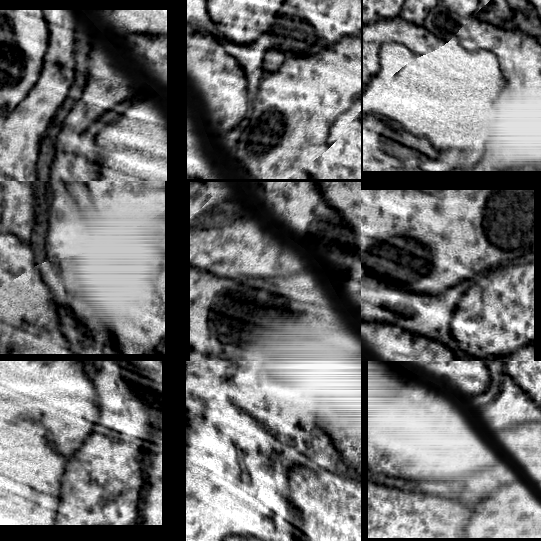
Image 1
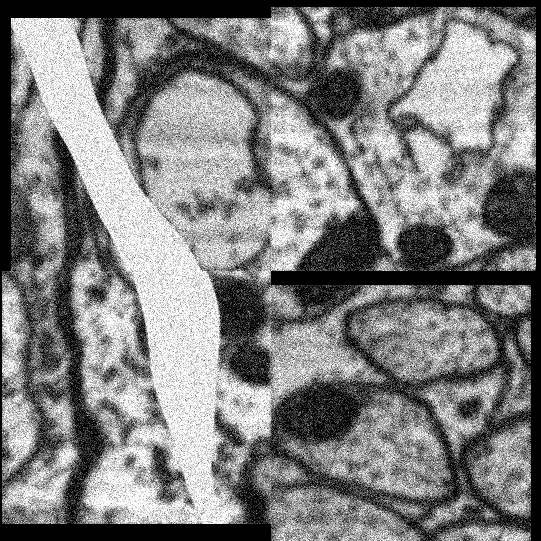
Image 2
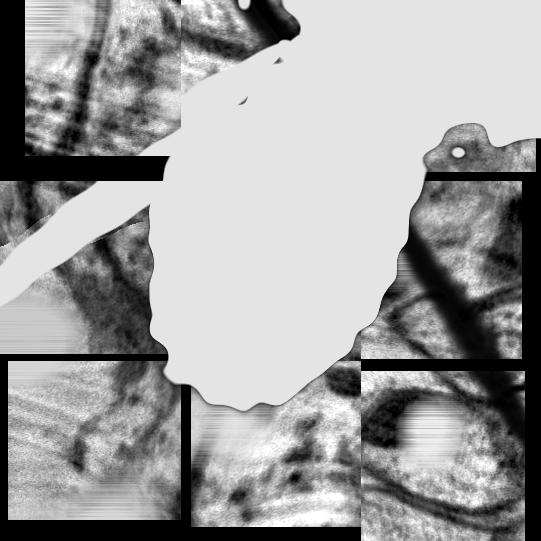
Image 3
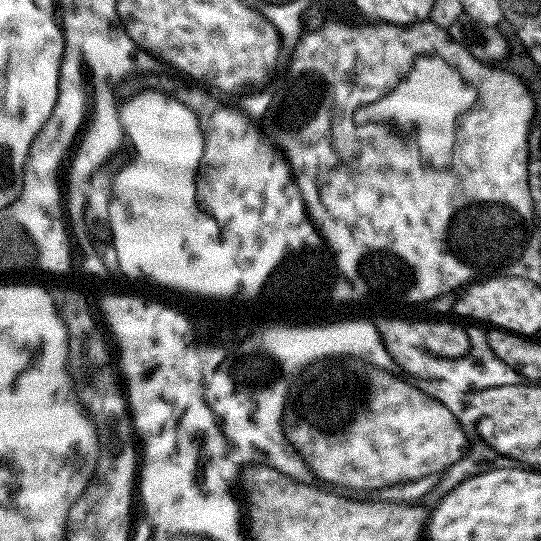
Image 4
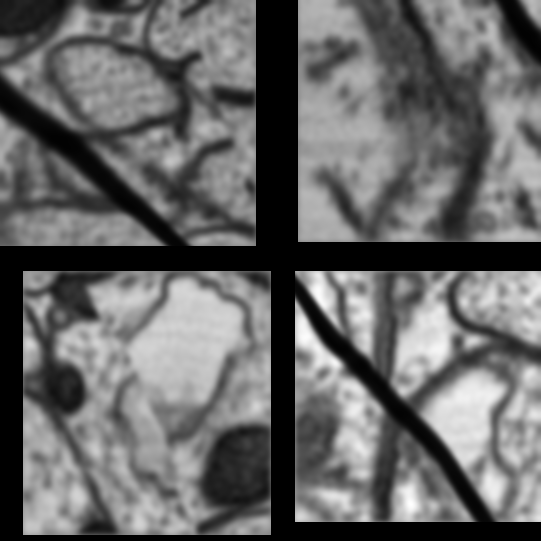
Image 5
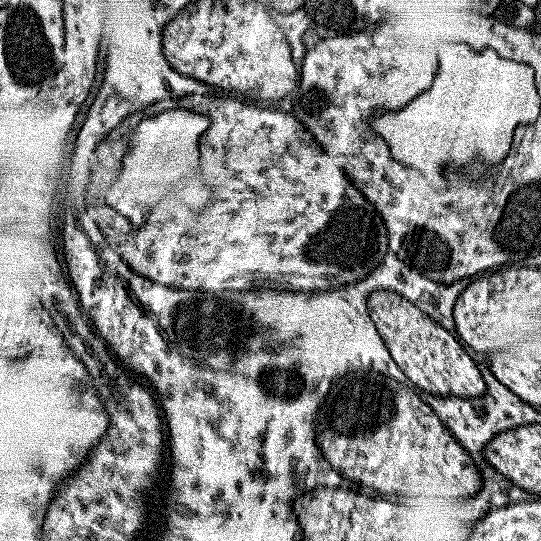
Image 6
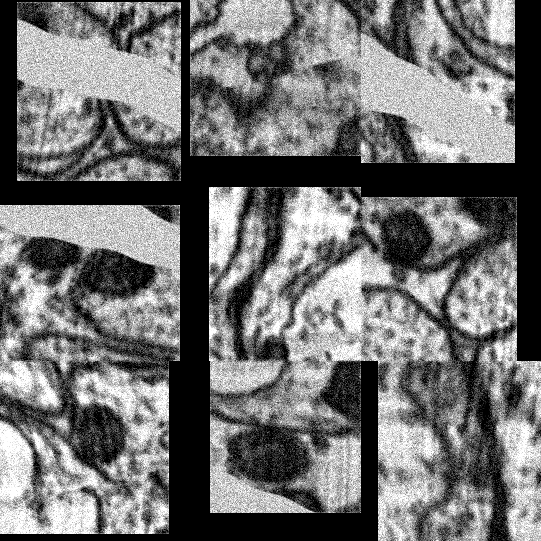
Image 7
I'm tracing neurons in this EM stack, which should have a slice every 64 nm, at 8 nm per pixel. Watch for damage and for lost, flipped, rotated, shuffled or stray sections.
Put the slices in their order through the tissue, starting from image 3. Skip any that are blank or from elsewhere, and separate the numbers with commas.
3, 6, 5, 1, 2, 4, 7

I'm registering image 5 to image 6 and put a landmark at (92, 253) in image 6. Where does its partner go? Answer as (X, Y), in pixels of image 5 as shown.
(419, 502)

